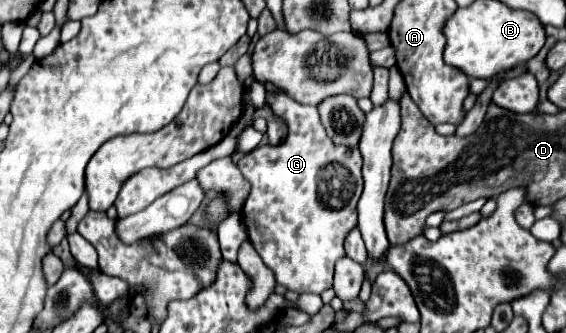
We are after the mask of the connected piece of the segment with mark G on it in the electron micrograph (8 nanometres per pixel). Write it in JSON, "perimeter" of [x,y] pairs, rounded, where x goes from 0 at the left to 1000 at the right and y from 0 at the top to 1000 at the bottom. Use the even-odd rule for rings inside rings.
{"perimeter":[[[470,285],[470,303],[477,315],[477,327],[484,333],[484,345],[498,351],[509,375],[509,405],[498,429],[491,435],[463,435],[463,441],[452,441],[449,453],[442,453],[438,465],[431,465],[424,483],[420,483],[420,502],[424,514],[431,520],[431,532],[445,550],[445,580],[438,586],[431,622],[428,622],[428,652],[431,652],[431,670],[435,670],[435,688],[438,688],[438,718],[445,730],[445,742],[456,754],[456,766],[463,772],[463,784],[470,790],[470,802],[477,802],[484,814],[484,832],[488,832],[488,850],[491,856],[502,856],[509,874],[523,874],[523,880],[569,880],[576,868],[587,862],[587,832],[590,832],[590,790],[608,772],[608,718],[611,706],[629,682],[629,616],[633,616],[633,598],[640,586],[640,465],[633,453],[633,441],[608,441],[608,435],[594,435],[580,417],[569,369],[565,369],[565,351],[562,351],[562,327],[551,321],[551,315],[530,315],[523,303],[516,303],[509,285]]]}

